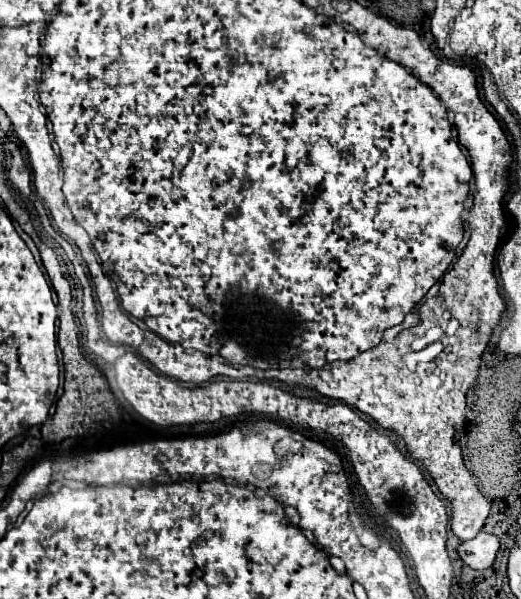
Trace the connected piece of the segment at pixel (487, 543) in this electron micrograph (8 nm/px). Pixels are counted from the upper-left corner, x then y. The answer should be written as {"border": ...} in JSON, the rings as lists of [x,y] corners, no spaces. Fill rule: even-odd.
{"border":[[[479,533],[475,539],[463,541],[457,547],[461,561],[477,571],[489,569],[495,561],[497,551],[499,551],[499,539],[495,535],[489,535],[489,533]]]}

